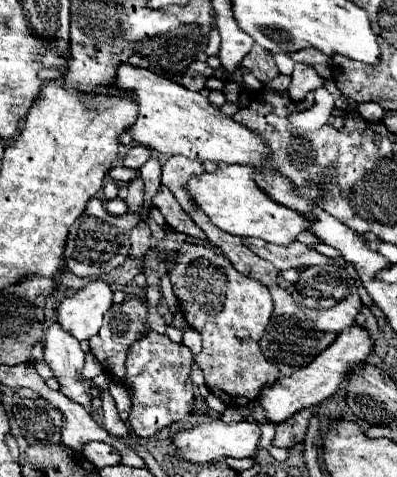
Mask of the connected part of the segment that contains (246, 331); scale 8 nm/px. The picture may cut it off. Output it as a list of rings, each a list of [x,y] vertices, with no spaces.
[[[184,243],[182,249],[174,253],[174,261],[170,263],[168,277],[180,301],[182,315],[202,335],[202,351],[194,357],[194,361],[204,371],[209,391],[212,391],[226,405],[236,409],[256,401],[264,387],[278,381],[278,369],[266,361],[266,357],[262,355],[258,347],[258,341],[264,335],[264,329],[274,309],[268,289],[260,281],[238,273],[234,265],[222,253],[218,253],[212,245],[196,245],[196,243]]]

